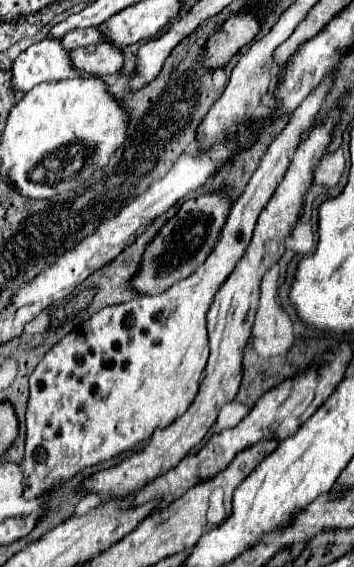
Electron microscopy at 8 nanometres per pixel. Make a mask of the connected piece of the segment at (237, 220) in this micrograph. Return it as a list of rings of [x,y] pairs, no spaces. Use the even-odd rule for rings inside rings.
[[[336,67],[330,71],[322,83],[292,111],[286,127],[282,133],[278,133],[264,153],[256,173],[248,181],[242,195],[234,201],[228,221],[204,261],[204,265],[190,277],[186,277],[182,283],[172,285],[160,295],[148,297],[138,295],[128,303],[104,307],[102,311],[94,313],[88,321],[74,327],[62,341],[58,341],[38,363],[34,373],[30,375],[30,399],[26,409],[26,449],[24,449],[24,477],[26,477],[26,499],[40,497],[54,487],[74,479],[82,469],[100,465],[104,461],[110,461],[112,457],[130,451],[142,441],[148,441],[154,433],[154,429],[164,427],[178,419],[192,399],[196,397],[200,375],[208,361],[208,335],[206,335],[206,313],[212,305],[214,293],[220,289],[222,281],[230,275],[236,261],[242,257],[244,249],[248,247],[252,239],[252,231],[256,225],[258,215],[262,213],[264,205],[270,201],[272,193],[276,191],[278,183],[286,175],[286,169],[290,165],[290,151],[294,151],[304,133],[312,127],[330,87],[334,85]],[[44,447],[48,453],[48,459],[44,463],[34,461],[34,449]]]

